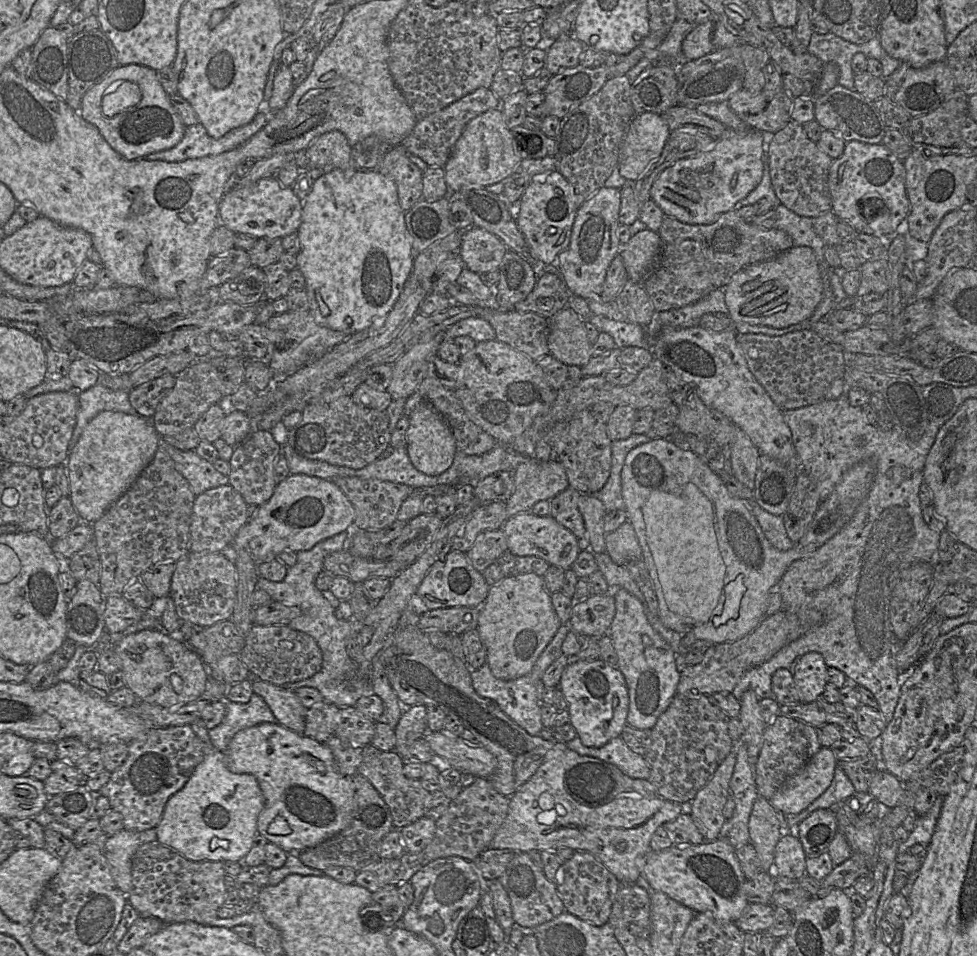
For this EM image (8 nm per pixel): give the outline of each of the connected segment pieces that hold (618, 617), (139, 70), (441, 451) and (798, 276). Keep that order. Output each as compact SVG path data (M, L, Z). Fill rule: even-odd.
M619 589L614 594L616 612L608 632L617 654L617 667L624 675L628 694L627 724L636 729L652 729L659 716L677 694L680 673L671 646L652 628L641 601Z
M135 63L119 65L105 79L89 88L82 98L79 114L98 129L114 151L128 161L173 148L182 140L186 128L169 102L168 93L158 80L157 71ZM122 82L138 84L141 99L135 106L109 117L102 110L102 99Z
M421 402L409 416L406 448L412 464L427 475L439 475L446 471L454 460L456 441L444 417L428 402Z
M793 246L770 260L744 267L732 276L723 292L733 323L786 328L808 319L820 303L820 266L810 247Z

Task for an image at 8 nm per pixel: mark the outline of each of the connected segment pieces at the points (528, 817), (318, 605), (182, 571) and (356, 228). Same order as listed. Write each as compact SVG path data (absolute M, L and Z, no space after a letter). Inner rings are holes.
M546 774L544 781L548 791L532 793L532 789L525 789L525 783L509 798L508 813L490 843L491 849L512 850L514 852L527 851L554 851L561 848L570 848L577 852L587 852L601 861L607 869L617 878L621 884L635 884L640 877L640 871L637 866L637 858L643 857L650 850L650 841L656 829L667 822L675 820L683 813L683 806L678 803L665 800L660 797L653 799L638 797L617 797L611 802L598 806L596 808L587 807L575 801L568 793L567 787L563 787L562 800L555 800L557 813L556 822L552 825L540 824L537 820L538 814L544 809L539 806L539 799L543 793L548 793L554 801L554 794L550 791L550 774ZM560 805L571 805L575 808L576 814L569 817L565 816L565 809Z
M352 529L327 538L310 550L297 552L297 562L293 567L288 568L284 580L274 582L260 577L257 583L257 588L266 591L274 601L301 609L300 616L293 619L289 626L314 638L322 651L323 663L320 671L310 678L293 682L287 686L311 685L308 687L317 689L322 694L324 702L333 703L339 708L355 706L361 697L374 694L368 679L354 684L349 683L348 676L355 669L355 664L346 651L347 639L353 632L352 623L335 616L335 609L340 600L331 593L320 591L315 585L316 577L323 571L325 557L332 552L347 549L349 536L352 536Z
M229 547L221 552L189 552L175 562L169 595L182 622L193 627L204 628L231 618L237 602L238 575L235 560L236 552Z
M332 169L319 178L312 186L311 192L303 202L301 224L297 235L300 241L300 251L296 255L297 268L302 272L305 281L305 291L309 302L309 311L318 325L342 332L346 335L352 335L370 327L377 318L385 317L395 302L397 301L404 283L412 272L415 252L412 248L412 238L407 230L405 223L405 213L400 206L398 191L395 183L379 172L377 169L344 172L338 169Z

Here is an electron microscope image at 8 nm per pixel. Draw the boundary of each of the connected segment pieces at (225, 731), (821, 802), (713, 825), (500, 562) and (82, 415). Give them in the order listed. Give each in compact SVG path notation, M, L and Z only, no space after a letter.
M255 693L248 703L226 701L227 710L222 722L208 730L212 745L225 752L233 736L242 729L261 723L278 723L265 700Z
M837 766L834 777L828 789L813 803L811 803L804 811L797 815L786 815L786 824L789 828L798 826L814 811L821 809L830 809L837 803L844 803L847 798L856 792L852 782L845 772Z
M742 740L733 741L730 754L690 802L690 816L706 842L717 840L726 822L723 809L730 795L730 781L742 743Z
M509 551L501 554L481 574L488 586L518 574L535 573L543 577L550 564L535 556L517 556Z
M98 382L87 390L78 392L79 408L76 424L68 444L68 454L80 438L89 421L102 411L137 414L129 401L129 392L112 390Z

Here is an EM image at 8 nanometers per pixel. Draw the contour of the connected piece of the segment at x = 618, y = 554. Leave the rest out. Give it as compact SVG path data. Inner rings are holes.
M628 521L606 534L605 549L612 561L620 566L643 558L634 528Z

